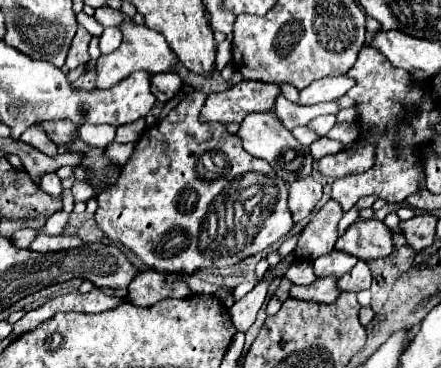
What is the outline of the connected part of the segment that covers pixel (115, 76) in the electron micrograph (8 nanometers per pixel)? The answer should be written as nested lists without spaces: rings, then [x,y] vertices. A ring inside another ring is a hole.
[[[131,19],[123,21],[121,33],[123,33],[123,45],[117,51],[101,57],[101,67],[97,67],[97,79],[95,79],[97,89],[109,89],[109,87],[117,85],[121,79],[129,77],[135,71],[147,71],[147,73],[175,71],[179,59],[171,51],[171,47],[167,45],[167,41],[161,33],[151,31],[147,27],[137,27],[135,23],[131,23]]]

